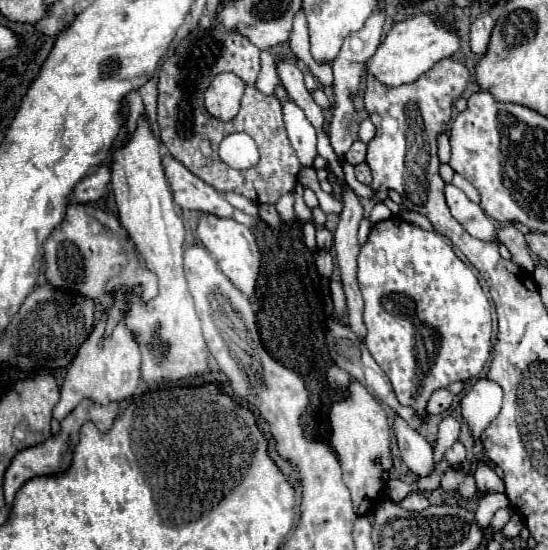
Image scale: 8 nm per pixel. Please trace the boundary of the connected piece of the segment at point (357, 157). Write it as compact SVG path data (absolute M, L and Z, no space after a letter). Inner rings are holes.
M355 141L350 150L346 153L346 160L352 165L358 165L366 157L366 145L362 141Z

